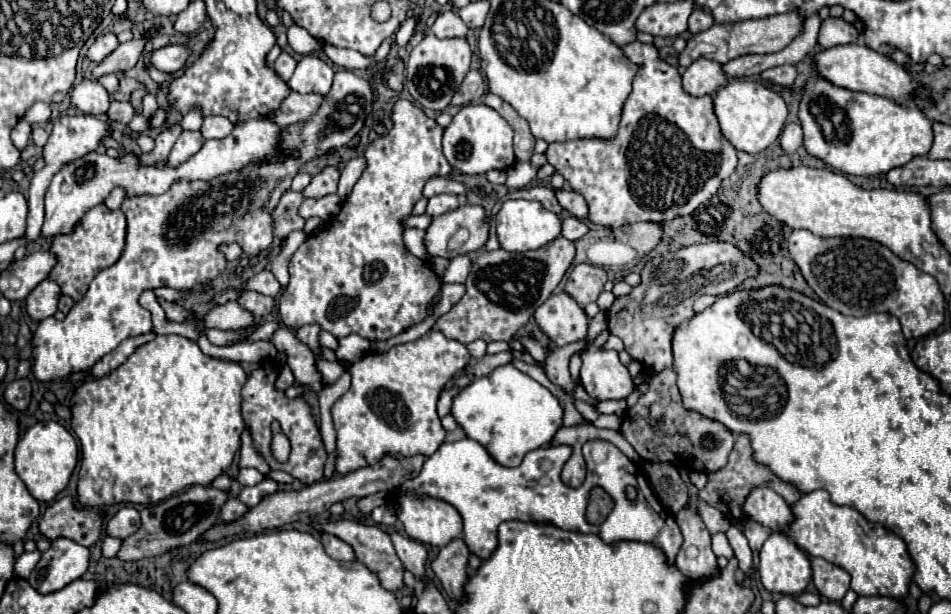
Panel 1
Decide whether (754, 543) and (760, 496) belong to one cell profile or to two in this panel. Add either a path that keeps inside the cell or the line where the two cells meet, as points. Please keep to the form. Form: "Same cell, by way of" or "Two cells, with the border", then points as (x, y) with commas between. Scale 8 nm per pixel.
Two cells, with the border (748, 521), (761, 523), (761, 525), (765, 525), (765, 527), (771, 527), (771, 529), (779, 530), (783, 533)

